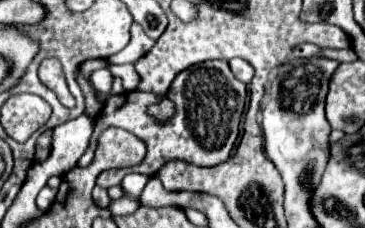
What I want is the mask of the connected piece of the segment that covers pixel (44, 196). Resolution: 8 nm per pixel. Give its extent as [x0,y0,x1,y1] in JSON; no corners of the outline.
[36,185,56,209]

